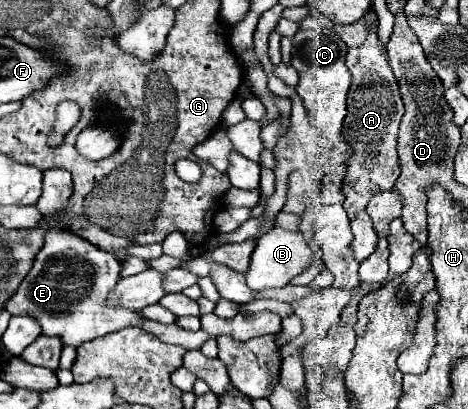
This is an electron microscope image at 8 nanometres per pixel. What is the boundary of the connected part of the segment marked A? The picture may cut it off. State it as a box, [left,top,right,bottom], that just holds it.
[343,25,405,219]

